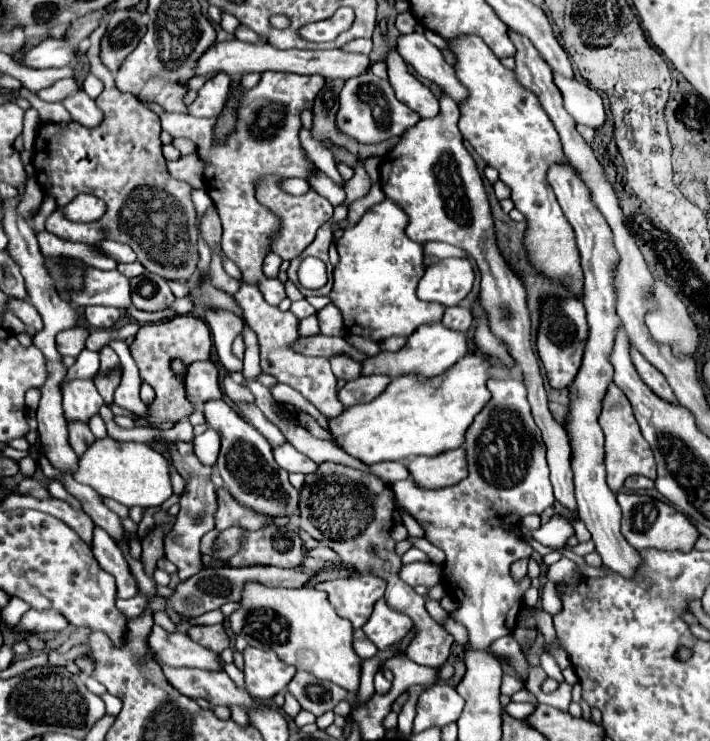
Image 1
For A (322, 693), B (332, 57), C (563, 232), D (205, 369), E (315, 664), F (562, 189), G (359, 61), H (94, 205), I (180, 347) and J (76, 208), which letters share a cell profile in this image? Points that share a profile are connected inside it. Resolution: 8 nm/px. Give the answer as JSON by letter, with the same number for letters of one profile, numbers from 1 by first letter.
{"A":1,"B":2,"C":3,"D":4,"E":5,"F":6,"G":2,"H":7,"I":8,"J":7}

